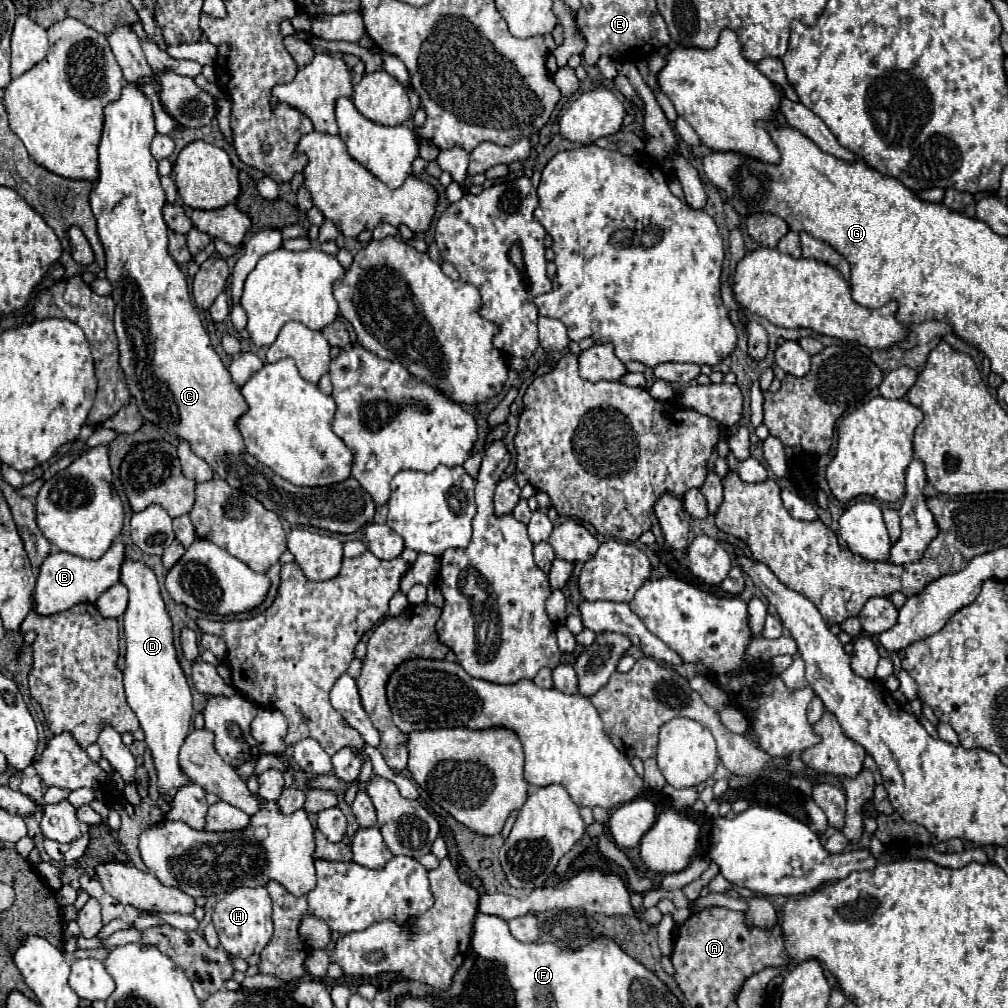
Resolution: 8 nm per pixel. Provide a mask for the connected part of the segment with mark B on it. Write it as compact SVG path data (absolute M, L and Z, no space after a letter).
M115 542L99 560L85 560L67 552L49 554L41 566L37 586L35 586L35 612L43 616L51 616L79 602L95 602L99 594L119 582L119 566L123 566L125 558L125 544Z

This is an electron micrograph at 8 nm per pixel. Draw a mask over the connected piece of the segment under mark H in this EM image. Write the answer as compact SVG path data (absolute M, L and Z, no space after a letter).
M265 886L255 888L235 888L227 892L213 910L213 924L219 936L221 946L233 958L247 960L251 954L261 954L261 950L269 944L273 936L273 922L271 922L271 898Z

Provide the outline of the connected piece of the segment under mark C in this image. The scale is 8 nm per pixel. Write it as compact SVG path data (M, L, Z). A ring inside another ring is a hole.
M139 78L139 82L127 82L123 86L121 98L109 102L103 110L103 134L99 142L99 182L93 184L89 194L93 214L97 218L99 240L107 258L107 280L113 286L115 300L115 332L119 340L119 364L125 372L127 386L131 396L135 396L139 412L145 420L153 424L165 426L169 432L173 430L179 438L191 444L191 450L201 456L219 478L223 478L229 486L235 486L253 498L257 498L267 510L275 510L289 524L297 526L313 526L337 534L351 534L363 530L373 522L375 502L363 490L363 486L355 478L347 478L345 482L323 486L323 488L305 488L295 486L281 476L277 476L271 468L263 466L255 456L251 456L245 448L243 436L235 422L247 412L247 402L239 394L239 386L231 380L229 370L223 366L221 358L213 350L209 342L209 334L205 332L199 312L195 304L191 304L191 296L187 290L185 274L173 262L167 252L167 224L163 220L163 206L167 204L165 192L157 174L157 160L149 152L151 138L157 134L153 106L147 102L143 94L143 86L149 78Z

